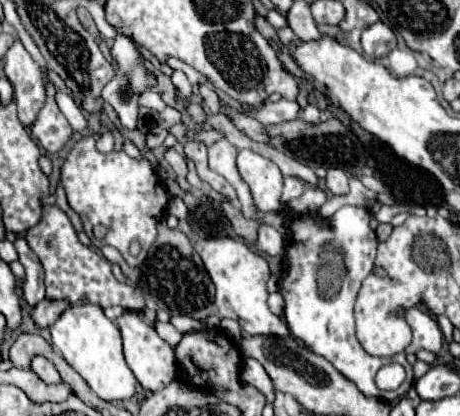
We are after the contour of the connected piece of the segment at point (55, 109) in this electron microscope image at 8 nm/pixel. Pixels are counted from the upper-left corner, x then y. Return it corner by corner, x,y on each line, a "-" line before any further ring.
47,82
45,90
47,90
47,100
41,112
37,114
35,122
29,126
29,134
37,142
37,146
43,150
43,154
53,156
71,138
73,128
55,102
55,86

